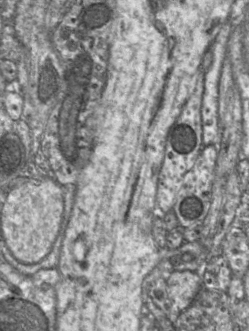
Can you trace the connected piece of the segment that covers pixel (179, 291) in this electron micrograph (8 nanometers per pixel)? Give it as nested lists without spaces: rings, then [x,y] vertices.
[[[173,271],[166,278],[171,311],[180,314],[187,309],[203,289],[201,277],[194,271]]]

